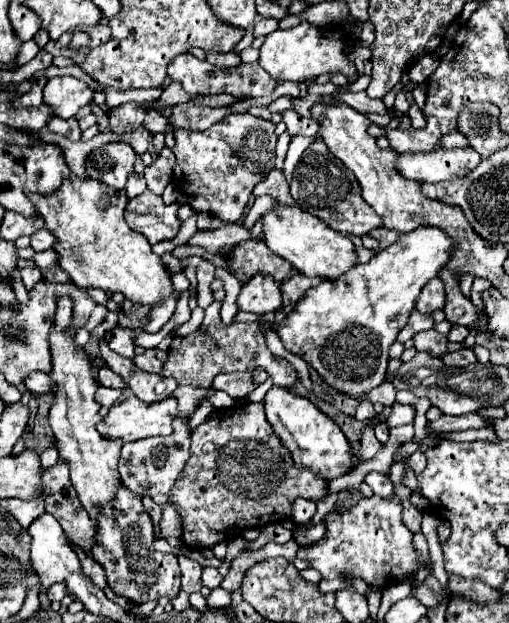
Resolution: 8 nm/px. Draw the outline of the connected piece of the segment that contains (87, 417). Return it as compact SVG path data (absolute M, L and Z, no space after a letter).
M70 298L58 300L58 312L54 320L54 328L50 332L50 346L52 346L52 380L56 384L56 398L50 408L50 426L58 440L58 452L62 462L70 468L72 486L78 492L78 498L86 512L90 514L92 522L98 524L98 516L102 514L102 506L112 504L118 490L122 488L122 480L118 474L120 462L120 448L122 440L112 440L102 436L96 426L102 422L98 414L100 404L94 400L94 392L98 384L90 374L90 362L82 348L74 344L72 332L72 302Z

